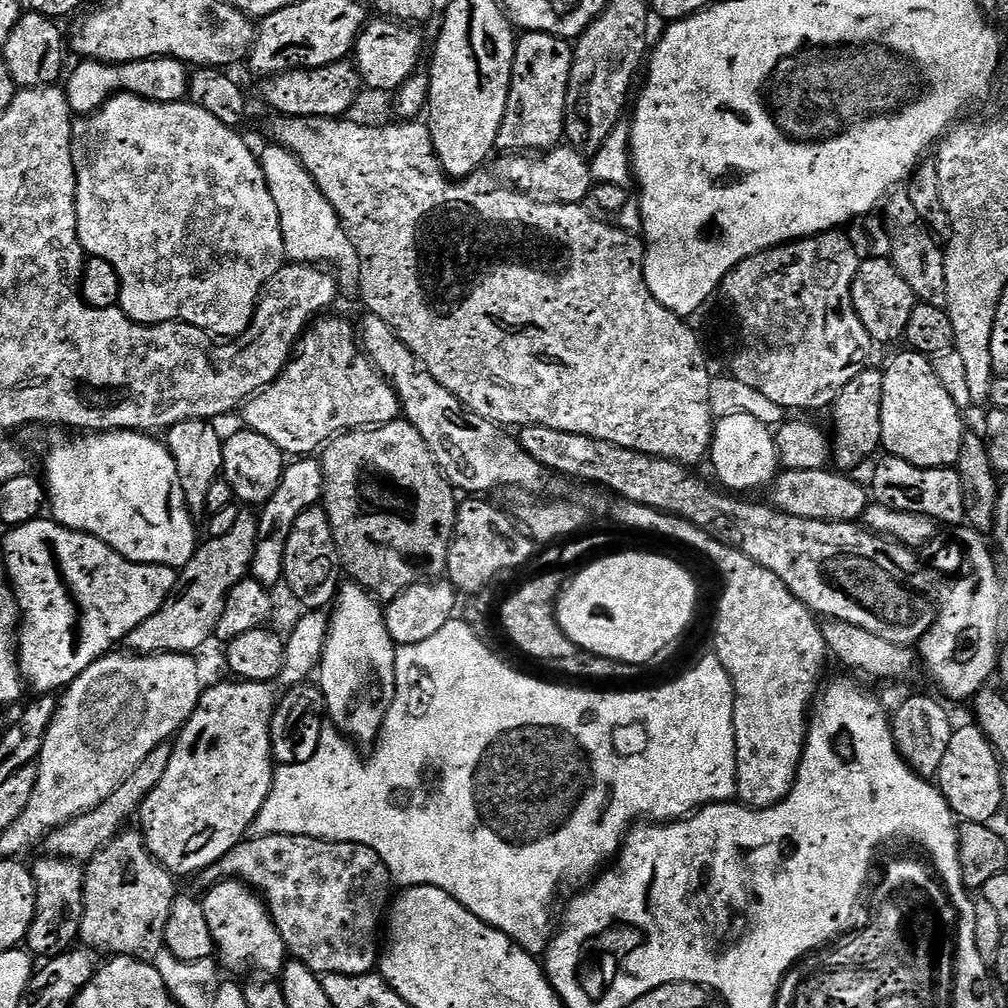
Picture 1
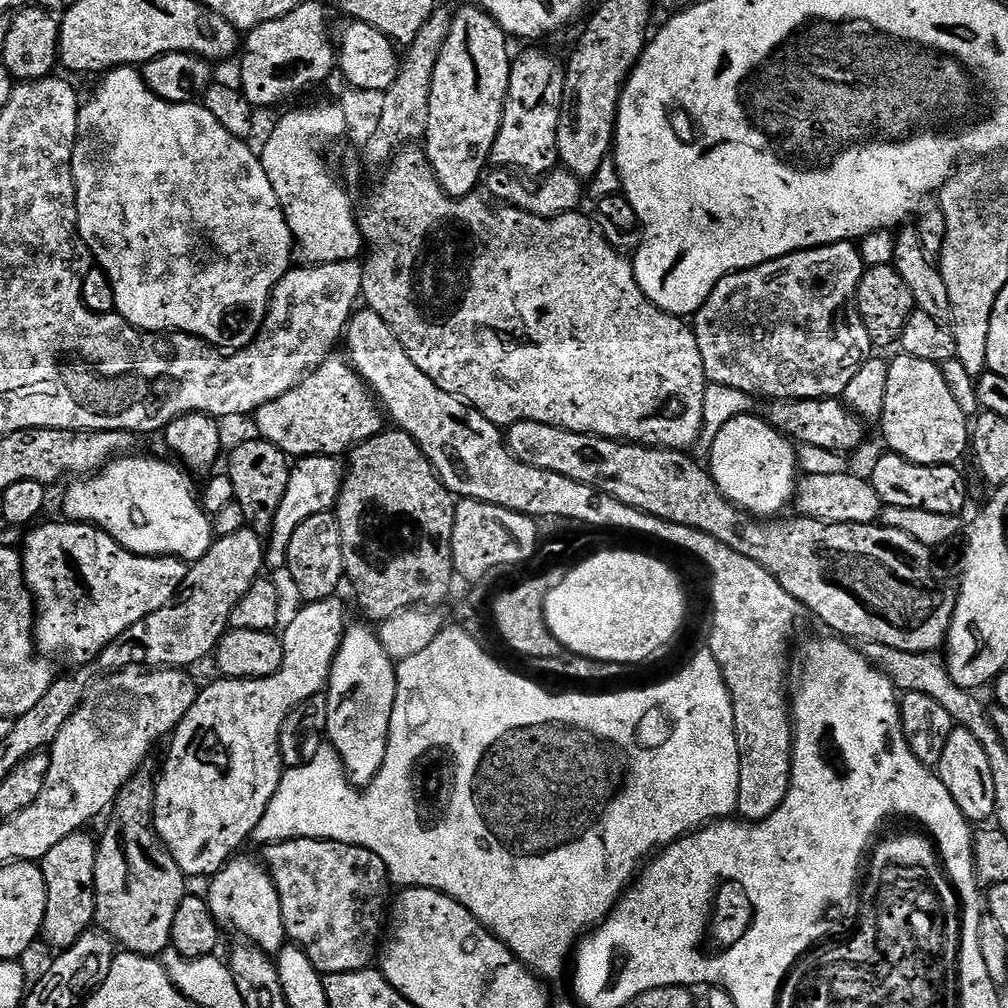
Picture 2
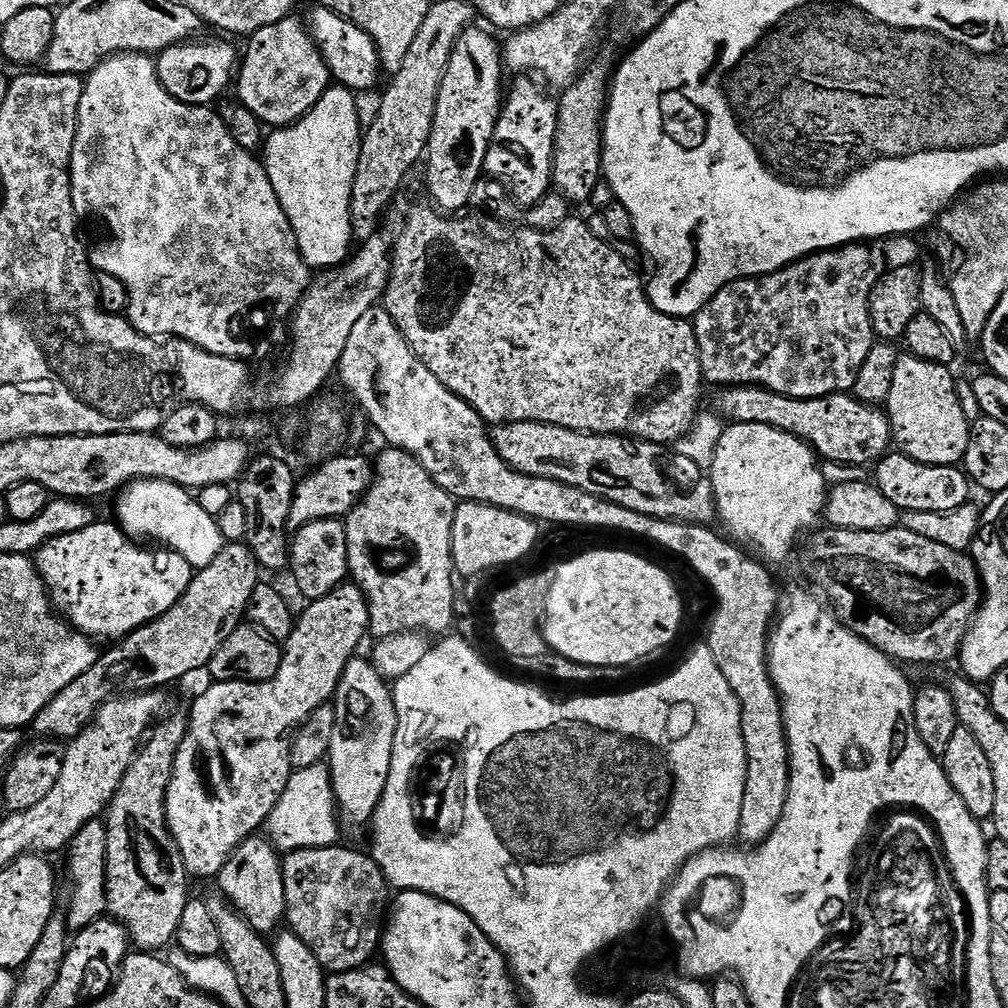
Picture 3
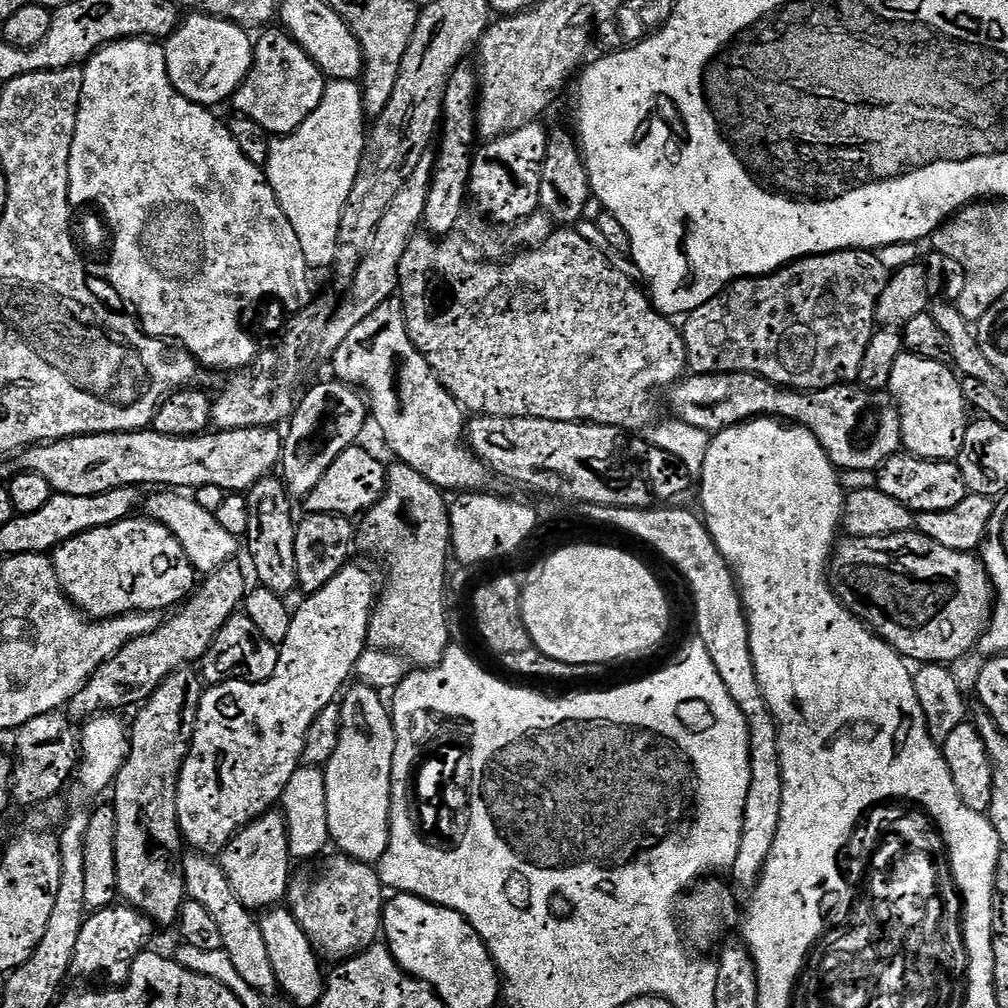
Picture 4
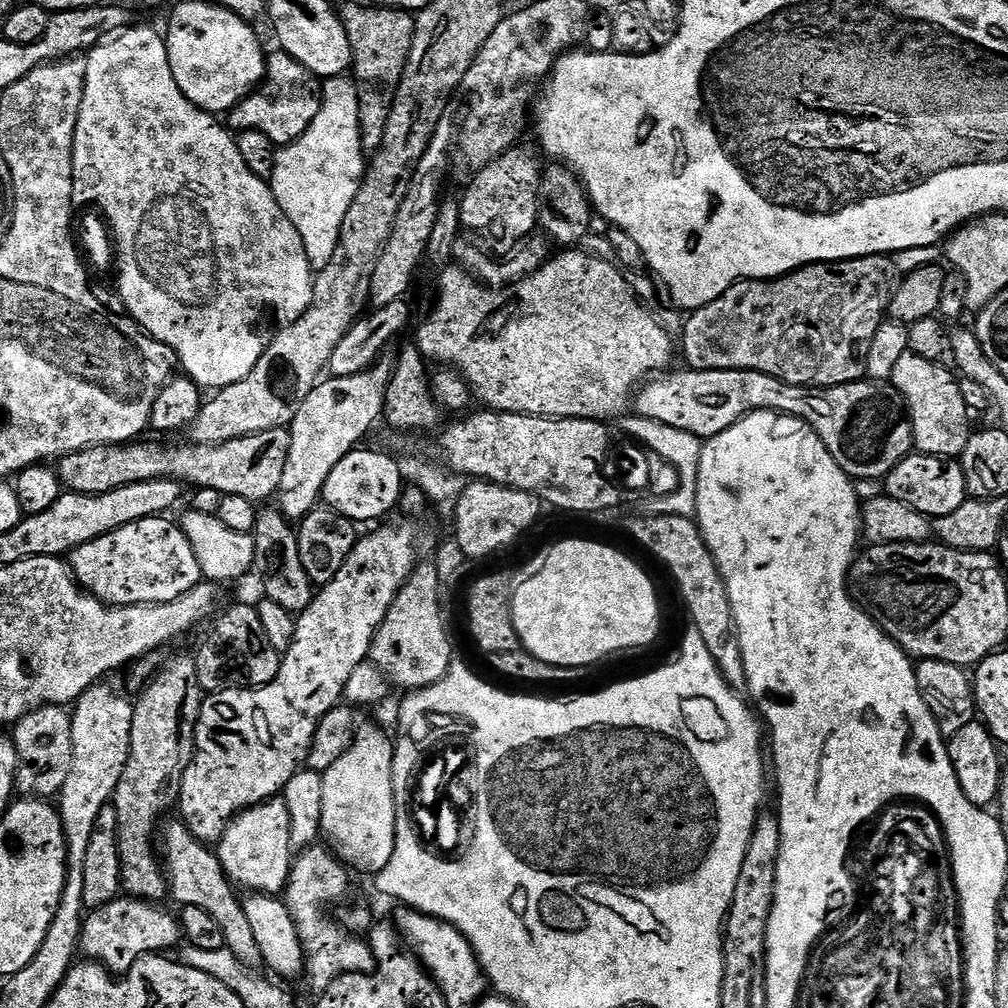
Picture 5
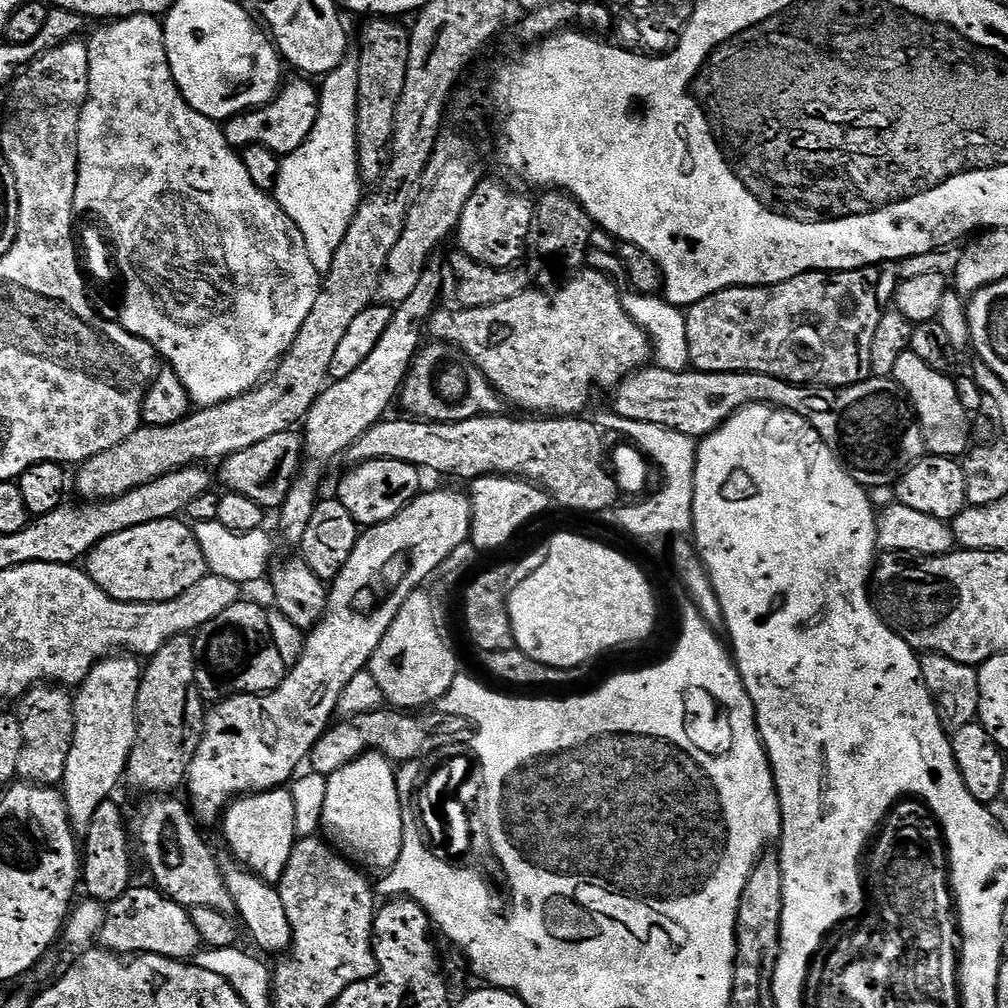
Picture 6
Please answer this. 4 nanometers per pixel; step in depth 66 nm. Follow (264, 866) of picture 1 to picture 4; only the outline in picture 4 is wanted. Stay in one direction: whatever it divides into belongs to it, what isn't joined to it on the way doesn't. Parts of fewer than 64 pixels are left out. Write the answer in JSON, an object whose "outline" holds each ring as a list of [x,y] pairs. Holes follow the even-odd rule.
{"outline":[[[336,854],[320,873],[297,871],[286,897],[287,907],[306,938],[310,938],[312,947],[325,961],[331,962],[350,960],[377,943],[384,923],[385,903],[386,889],[379,871],[343,854]]]}

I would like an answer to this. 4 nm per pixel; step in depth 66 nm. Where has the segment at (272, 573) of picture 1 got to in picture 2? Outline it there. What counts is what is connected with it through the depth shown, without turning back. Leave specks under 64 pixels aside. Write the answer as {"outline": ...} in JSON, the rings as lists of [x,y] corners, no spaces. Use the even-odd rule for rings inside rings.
{"outline":[[[302,456],[292,464],[290,482],[286,482],[286,494],[282,494],[282,506],[278,506],[274,514],[274,526],[266,540],[266,564],[269,569],[283,569],[287,565],[290,538],[294,538],[294,530],[298,530],[306,518],[314,518],[314,514],[335,509],[345,475],[345,465],[335,456]]]}

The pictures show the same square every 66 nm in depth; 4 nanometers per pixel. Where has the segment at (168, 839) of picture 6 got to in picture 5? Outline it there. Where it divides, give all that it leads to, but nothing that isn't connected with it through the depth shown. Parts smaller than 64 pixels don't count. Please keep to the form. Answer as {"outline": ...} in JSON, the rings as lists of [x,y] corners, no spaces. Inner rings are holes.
{"outline":[[[173,818],[168,825],[166,824],[162,828],[162,840],[164,836],[162,860],[166,865],[171,899],[176,899],[177,905],[180,906],[199,906],[200,909],[206,910],[206,914],[210,914],[226,934],[224,947],[239,958],[247,968],[259,969],[264,963],[262,950],[258,950],[258,941],[250,931],[250,921],[246,919],[243,899],[239,895],[236,897],[237,889],[224,872],[215,851],[204,841],[199,840],[184,825],[183,820]]]}

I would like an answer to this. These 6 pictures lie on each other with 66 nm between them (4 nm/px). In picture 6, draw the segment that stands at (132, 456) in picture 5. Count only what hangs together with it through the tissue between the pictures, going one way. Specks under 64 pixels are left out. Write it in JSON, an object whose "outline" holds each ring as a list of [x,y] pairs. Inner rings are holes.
{"outline":[[[295,431],[274,434],[274,438],[266,438],[266,442],[254,442],[254,446],[246,446],[246,450],[238,450],[233,456],[224,457],[219,465],[218,480],[225,484],[223,487],[227,491],[246,494],[246,498],[254,498],[258,506],[276,510],[286,502],[286,494],[290,494],[290,486],[302,468],[300,460],[301,437]]]}

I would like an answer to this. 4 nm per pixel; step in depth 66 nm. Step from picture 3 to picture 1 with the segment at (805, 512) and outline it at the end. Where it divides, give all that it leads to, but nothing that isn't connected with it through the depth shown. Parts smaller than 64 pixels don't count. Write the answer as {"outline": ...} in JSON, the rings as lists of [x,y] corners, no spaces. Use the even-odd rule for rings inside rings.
{"outline":[[[730,414],[716,420],[712,433],[711,464],[721,480],[719,483],[733,493],[748,494],[751,488],[771,485],[782,468],[773,429],[750,414]]]}

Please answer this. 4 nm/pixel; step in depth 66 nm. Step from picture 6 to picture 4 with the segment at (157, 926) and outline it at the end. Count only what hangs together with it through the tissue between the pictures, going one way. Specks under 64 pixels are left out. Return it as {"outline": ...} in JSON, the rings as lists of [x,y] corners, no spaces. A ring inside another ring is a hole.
{"outline":[[[131,906],[97,908],[85,919],[78,946],[74,946],[71,959],[71,977],[80,980],[101,980],[104,986],[120,986],[127,981],[132,964],[149,947],[153,921]]]}

